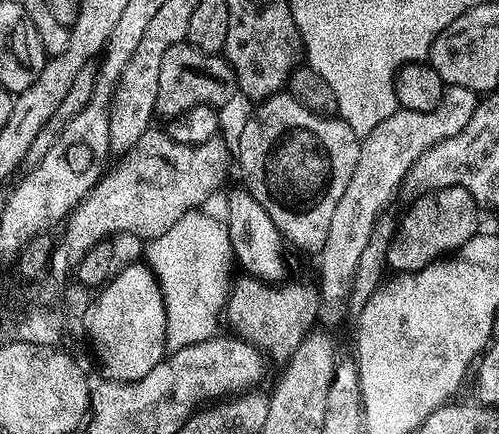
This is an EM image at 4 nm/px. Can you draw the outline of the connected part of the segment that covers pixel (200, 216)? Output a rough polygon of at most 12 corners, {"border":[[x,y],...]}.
{"border":[[188,211],[148,240],[177,313],[213,313],[231,290],[229,229]]}

